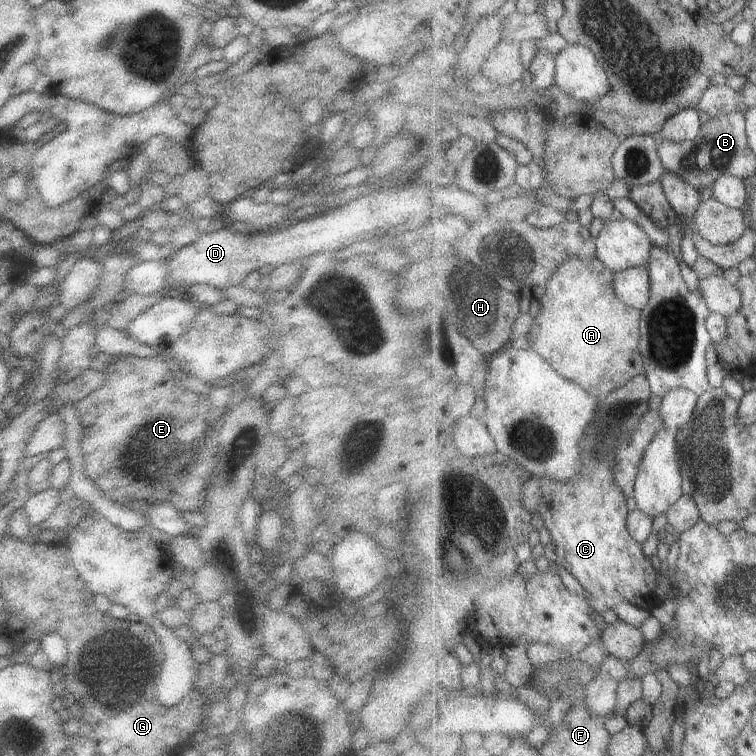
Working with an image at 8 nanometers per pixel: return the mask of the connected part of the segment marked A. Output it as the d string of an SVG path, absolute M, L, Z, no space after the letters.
M572 256L568 261L563 260L549 278L545 294L539 300L540 310L543 312L538 313L526 333L531 342L529 349L539 352L545 360L551 360L551 366L561 376L583 384L583 388L587 388L595 396L612 394L623 384L630 383L639 375L645 375L643 356L639 351L642 310L627 306L619 299L614 290L615 276L616 272L607 268L596 256L591 260L581 260L579 256Z

